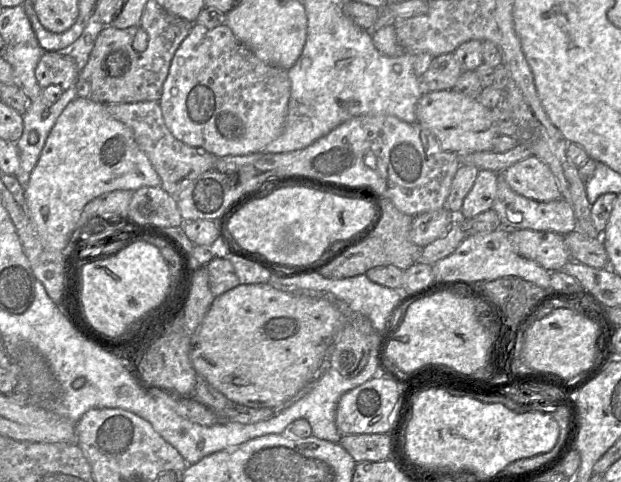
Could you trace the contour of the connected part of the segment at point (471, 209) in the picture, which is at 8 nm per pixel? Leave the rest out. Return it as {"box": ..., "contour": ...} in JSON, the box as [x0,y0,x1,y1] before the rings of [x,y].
{"box":[459,170,499,218],"contour":[[[479,170],[477,178],[466,195],[459,218],[473,218],[491,209],[497,194],[499,174],[491,170]]]}

